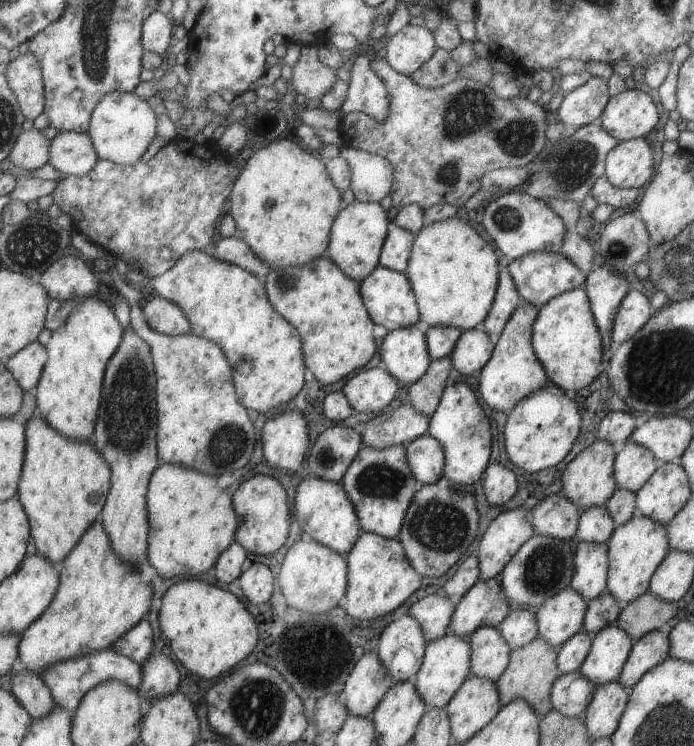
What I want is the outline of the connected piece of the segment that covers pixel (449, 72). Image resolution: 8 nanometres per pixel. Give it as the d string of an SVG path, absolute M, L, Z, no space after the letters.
M436 48L431 58L409 76L415 84L436 89L456 79L459 76L459 67L451 58L450 51Z

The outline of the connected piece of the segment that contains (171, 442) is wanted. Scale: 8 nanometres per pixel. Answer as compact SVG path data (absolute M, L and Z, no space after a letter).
M140 304L129 306L129 309L130 327L149 345L154 366L158 458L163 463L183 465L217 477L225 470L233 472L235 468L245 466L255 444L253 423L247 416L247 410L237 402L232 372L219 345L191 332L173 336L156 333L147 326Z

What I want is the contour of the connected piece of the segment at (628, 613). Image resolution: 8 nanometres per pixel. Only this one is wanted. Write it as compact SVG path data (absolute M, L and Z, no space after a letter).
M647 590L621 607L616 624L636 641L645 633L657 630L663 623L669 622L677 612L675 604L663 601Z

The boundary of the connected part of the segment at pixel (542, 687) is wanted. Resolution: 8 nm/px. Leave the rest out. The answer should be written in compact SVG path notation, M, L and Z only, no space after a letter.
M535 637L531 642L510 649L508 663L501 676L494 682L500 704L504 705L516 698L523 699L537 713L540 718L552 709L550 703L550 688L556 678L561 674L556 665L557 650L544 638Z

